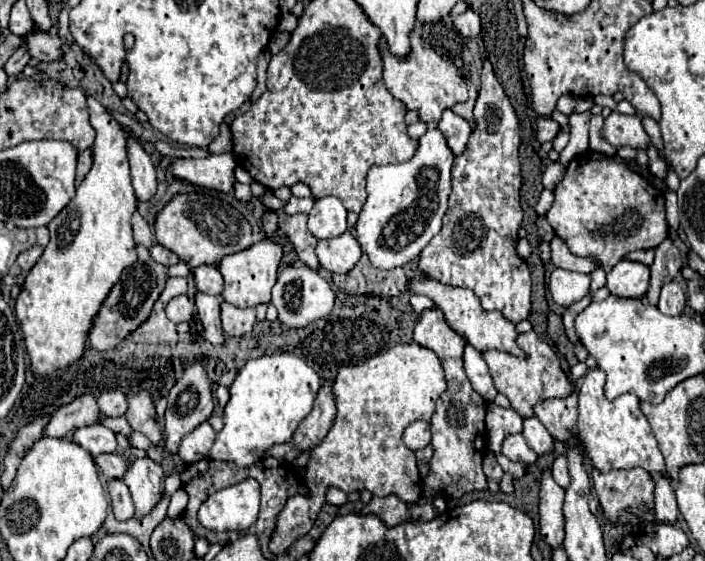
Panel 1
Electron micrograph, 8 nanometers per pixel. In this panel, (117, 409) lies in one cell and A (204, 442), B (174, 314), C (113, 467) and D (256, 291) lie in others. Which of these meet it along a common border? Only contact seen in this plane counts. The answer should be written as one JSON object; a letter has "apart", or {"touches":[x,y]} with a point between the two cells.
{"A":"apart","B":"apart","C":"apart","D":"apart"}

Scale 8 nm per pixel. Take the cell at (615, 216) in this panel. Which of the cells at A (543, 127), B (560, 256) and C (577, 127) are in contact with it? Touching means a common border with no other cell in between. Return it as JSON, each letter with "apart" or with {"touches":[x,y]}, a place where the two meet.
{"A":"apart","B":{"touches":[575,254]},"C":{"touches":[576,155]}}

